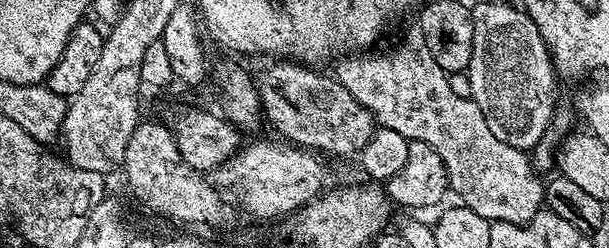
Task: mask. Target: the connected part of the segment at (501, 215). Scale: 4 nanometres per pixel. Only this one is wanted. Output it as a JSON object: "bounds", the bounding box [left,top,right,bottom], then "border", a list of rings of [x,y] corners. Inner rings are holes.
{"bounds":[333,28,545,225],"border":[[[411,28],[403,43],[388,54],[371,53],[375,52],[351,52],[340,57],[334,63],[333,77],[369,108],[382,129],[401,132],[412,142],[429,144],[441,156],[447,185],[459,193],[462,205],[490,223],[508,221],[517,225],[526,225],[544,209],[545,186],[531,171],[532,159],[497,140],[473,99],[453,92],[447,73],[433,60],[433,52],[429,52],[418,28]]]}

